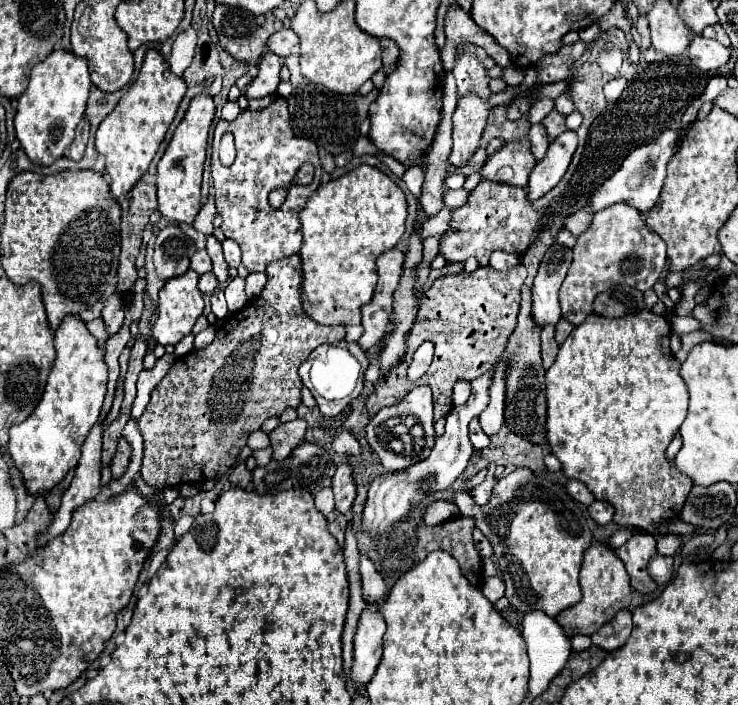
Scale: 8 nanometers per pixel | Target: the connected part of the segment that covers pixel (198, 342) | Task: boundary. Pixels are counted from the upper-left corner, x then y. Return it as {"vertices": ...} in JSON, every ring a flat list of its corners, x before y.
{"vertices":[[210,324,206,330,202,330,202,332,196,334,196,338,194,338,194,348,206,348,206,346,214,340,214,336,216,336,216,326]]}

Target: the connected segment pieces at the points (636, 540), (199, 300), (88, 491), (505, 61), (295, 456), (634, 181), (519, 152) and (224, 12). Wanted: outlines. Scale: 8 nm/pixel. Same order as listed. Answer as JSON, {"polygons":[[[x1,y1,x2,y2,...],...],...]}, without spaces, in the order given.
{"polygons":[[[632,530,632,538,616,548,616,556,624,562,628,574,630,574,630,584,634,590,648,594,657,588,657,584,648,576,648,562,656,554,656,540,652,534,642,532,642,530]],[[188,270,182,276,166,280,158,296,154,338,162,346,178,344,186,334,192,332,196,318,204,310,204,298,198,290,198,274]],[[96,424,90,430,90,436,82,446,82,458,74,470,74,480,72,480,70,488,64,492,62,504,60,504,52,524,48,526,48,530,42,536,38,536,40,546,44,546,50,540,50,536,52,538,60,536,70,524,72,512,102,492,102,482,100,482,102,468,100,466,102,466,102,424]],[[458,6,450,8,446,14,446,46,440,50,442,56,442,64,446,68,446,72,450,72,454,68,454,58,456,58,456,48,462,42,472,42,482,46,488,56,502,68,510,66,510,56,508,52,486,32,482,32,474,20,470,18,468,12,460,10]],[[302,442,300,446,296,446,292,450,292,454,286,460,282,460,282,462,270,460,266,466,258,466,252,472,252,484,258,494,278,494,278,492,290,490,290,488,302,488,310,494,316,494,318,490,332,484,334,472,336,472,336,464,334,464,328,450,320,448,318,444]],[[662,132,662,136,652,142,652,144,644,144,642,148,636,148,622,164,622,168,618,172,614,172,614,176,610,176,610,180,606,180,590,198,590,210,598,212,602,208,608,208,612,204,628,204,632,208,636,208,640,214,648,212,660,196,660,188,664,184,666,178,666,164,670,160,670,156,674,156,678,148,678,134,676,132]],[[524,138,520,142,508,142,502,150,492,154,480,172,486,180,524,188,534,164,536,160,530,152,530,142]],[[216,4,216,10,212,14,212,24,214,30,218,32,218,42,220,46,232,54,236,60,246,62,246,64,256,64,266,48,266,40,282,30,282,22,276,20,272,14,262,14,262,16,252,16,250,12,244,12,242,8,226,6,226,4]]]}

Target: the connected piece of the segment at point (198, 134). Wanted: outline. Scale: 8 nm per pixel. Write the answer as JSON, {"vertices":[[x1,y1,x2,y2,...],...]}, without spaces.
{"vertices":[[198,94,190,102,190,108,186,110,186,116,182,118,180,126,174,132,174,138,170,140,164,156,158,162,158,210,166,220,186,222,192,224,194,216,200,208,200,184,202,184,202,172,204,172,204,160,206,160,206,144,208,144,208,132,210,124,214,120,214,102,210,94]]}

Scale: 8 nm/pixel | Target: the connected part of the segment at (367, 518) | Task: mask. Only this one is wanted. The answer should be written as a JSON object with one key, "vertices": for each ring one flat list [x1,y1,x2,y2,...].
{"vertices":[[488,370,480,378,470,382,472,396,468,398,466,404,454,406,454,410,446,416,446,432,436,440,436,444,426,460,422,460,422,462,418,462,402,472,382,474,370,484,368,500,364,506,364,522,362,522,362,528,366,532,370,532,372,536,386,536,390,532,390,528,396,522,400,522,402,516,406,516,410,512,410,508,420,504,428,494,434,494,438,490,446,490,466,470,468,460,470,460,470,450,474,450,470,440,468,440,468,424,490,402,492,376,494,376,494,370]]}

